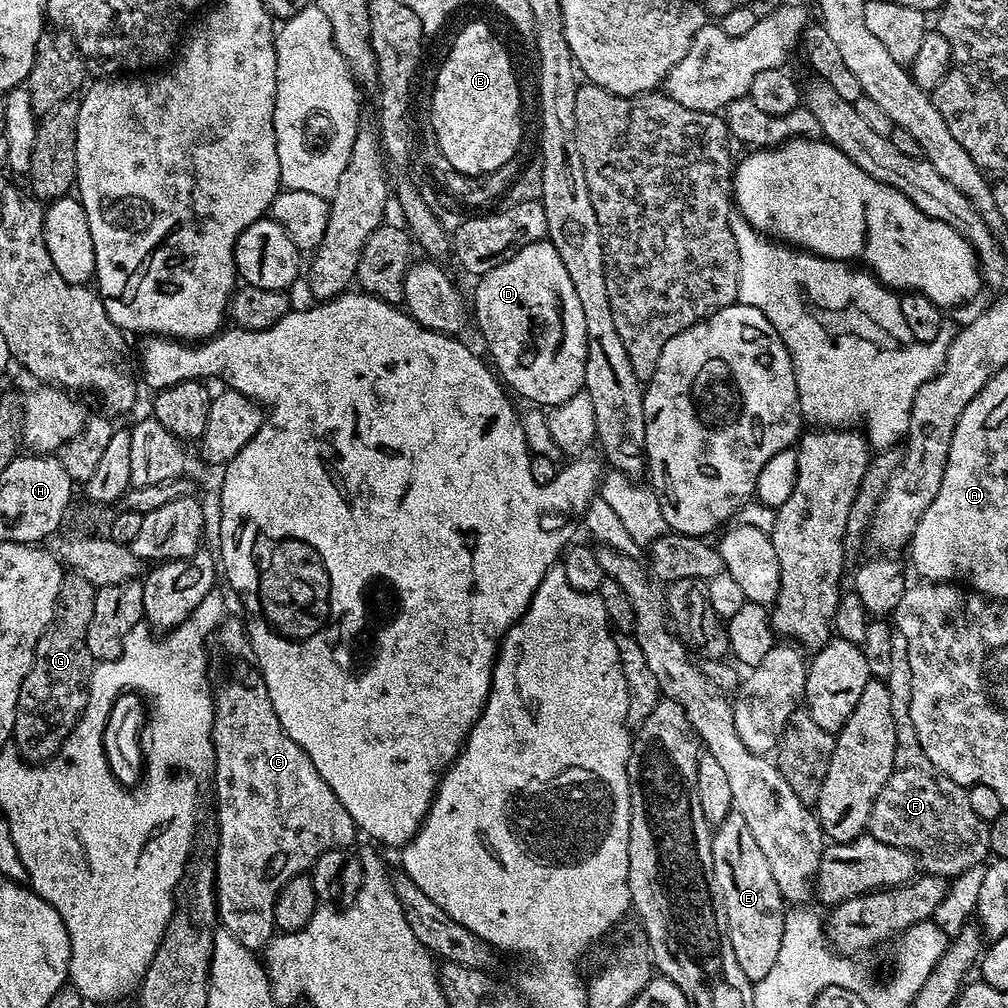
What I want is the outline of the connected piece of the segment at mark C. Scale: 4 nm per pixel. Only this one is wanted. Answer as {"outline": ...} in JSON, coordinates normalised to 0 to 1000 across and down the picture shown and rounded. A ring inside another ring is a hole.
{"outline":[[[223,613],[210,626],[204,646],[206,648],[204,658],[206,672],[204,677],[210,683],[210,699],[212,700],[210,739],[212,740],[212,752],[214,753],[212,775],[214,774],[215,790],[215,837],[214,849],[212,848],[214,858],[214,903],[221,924],[228,926],[232,931],[236,931],[236,935],[240,935],[240,938],[251,942],[260,942],[275,924],[274,916],[272,915],[272,895],[276,891],[280,879],[284,879],[284,875],[288,875],[288,871],[305,866],[309,862],[310,856],[313,854],[314,849],[318,849],[323,843],[331,843],[332,841],[348,842],[353,829],[355,830],[355,822],[351,812],[347,812],[343,800],[339,800],[339,796],[335,796],[335,788],[331,788],[331,784],[327,784],[327,780],[323,780],[323,772],[319,772],[319,768],[315,768],[312,756],[308,756],[304,744],[300,744],[300,740],[296,740],[296,736],[292,736],[292,732],[288,732],[288,728],[284,728],[284,724],[280,724],[280,716],[276,716],[276,708],[272,708],[272,700],[268,696],[268,688],[264,685],[262,670],[259,669],[258,663],[254,659],[254,650],[250,644],[250,638],[246,636],[243,616],[238,613],[235,613],[235,615]]]}

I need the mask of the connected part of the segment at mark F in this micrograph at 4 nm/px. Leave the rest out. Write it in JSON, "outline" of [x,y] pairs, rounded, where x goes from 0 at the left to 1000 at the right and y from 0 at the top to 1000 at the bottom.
{"outline":[[[886,626],[883,638],[884,664],[879,678],[883,685],[883,701],[887,704],[887,760],[879,780],[875,780],[867,796],[860,824],[871,831],[871,835],[879,835],[905,846],[920,868],[945,871],[963,861],[971,862],[981,852],[981,814],[966,808],[960,782],[938,772],[938,768],[935,768],[931,760],[919,752],[919,744],[915,744],[911,724],[907,724],[907,715],[903,712],[905,670],[899,633],[895,633],[893,627]]]}

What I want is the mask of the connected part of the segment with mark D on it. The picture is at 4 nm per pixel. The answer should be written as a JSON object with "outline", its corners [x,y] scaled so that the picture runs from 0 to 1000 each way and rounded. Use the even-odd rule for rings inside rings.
{"outline":[[[543,237],[536,238],[514,248],[502,260],[475,275],[471,282],[472,321],[480,332],[480,341],[488,352],[487,360],[495,376],[509,390],[512,388],[514,392],[521,393],[528,397],[524,399],[532,403],[551,403],[576,389],[581,363],[581,314],[577,312],[577,300],[573,300],[573,291],[565,280],[565,272],[562,272],[562,264],[558,264],[558,256],[554,256],[554,248],[550,248]],[[548,317],[550,321],[560,323],[560,329],[554,329],[556,325],[550,325],[550,335],[556,333],[556,341],[548,341]]]}

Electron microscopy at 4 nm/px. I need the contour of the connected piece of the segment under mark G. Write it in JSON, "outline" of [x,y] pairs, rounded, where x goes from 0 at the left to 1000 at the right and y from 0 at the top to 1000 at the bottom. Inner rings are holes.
{"outline":[[[78,569],[64,570],[52,615],[36,638],[32,660],[18,685],[18,700],[10,731],[20,753],[29,759],[45,758],[57,749],[83,709],[93,662],[85,641],[85,625],[93,610],[94,592],[95,582],[88,575]]]}

